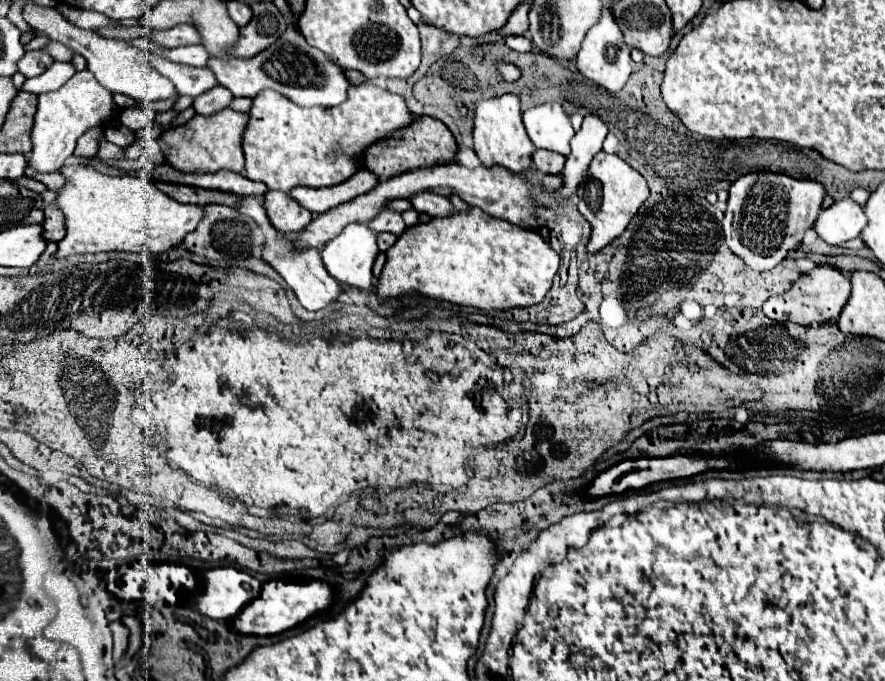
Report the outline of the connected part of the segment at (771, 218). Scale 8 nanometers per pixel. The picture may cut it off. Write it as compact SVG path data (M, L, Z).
M752 172L740 176L730 186L728 210L722 222L726 244L752 270L764 272L774 268L788 252L800 246L804 232L814 226L824 194L820 182L796 180L778 172Z

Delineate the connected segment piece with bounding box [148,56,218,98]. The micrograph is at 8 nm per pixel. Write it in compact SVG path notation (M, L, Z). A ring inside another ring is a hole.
M148 56L152 66L162 74L166 76L168 80L174 82L176 90L180 94L186 94L186 96L200 96L202 92L206 90L212 90L218 82L216 82L216 76L212 74L212 70L206 70L206 68L194 68L194 66L182 66L182 64L174 64L174 62L168 62L160 56Z

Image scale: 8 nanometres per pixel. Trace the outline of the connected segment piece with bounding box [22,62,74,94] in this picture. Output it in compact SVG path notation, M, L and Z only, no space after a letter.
M54 62L44 74L40 74L38 78L30 78L26 80L26 84L22 86L24 92L32 92L32 94L42 94L48 90L56 90L60 88L64 82L68 82L68 78L74 74L74 66L66 64L66 62Z

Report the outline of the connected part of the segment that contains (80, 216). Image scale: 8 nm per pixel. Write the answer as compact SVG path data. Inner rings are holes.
M64 166L60 170L66 178L64 188L58 192L58 208L66 216L68 234L62 242L58 242L56 258L66 258L72 254L88 254L88 252L152 252L162 254L170 248L178 246L186 234L196 230L200 218L204 216L204 208L196 204L180 204L160 192L154 184L144 182L134 176L108 176L100 174L92 166Z

